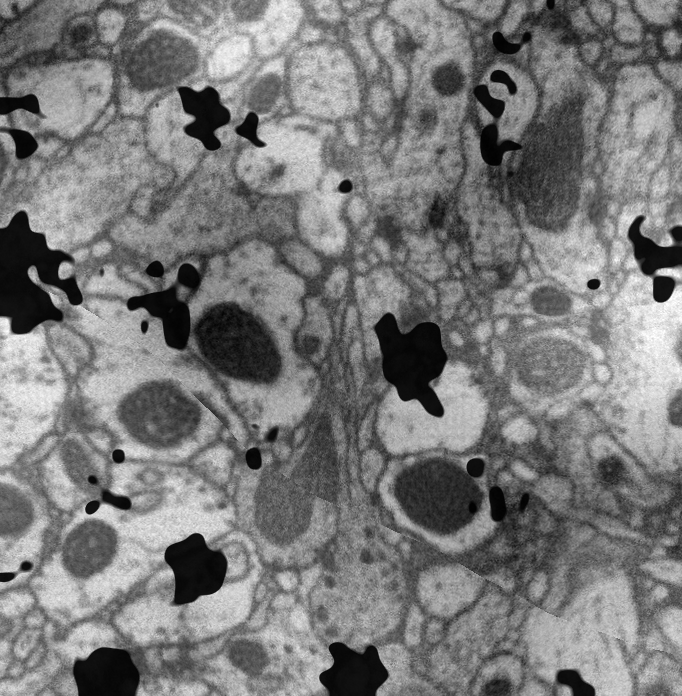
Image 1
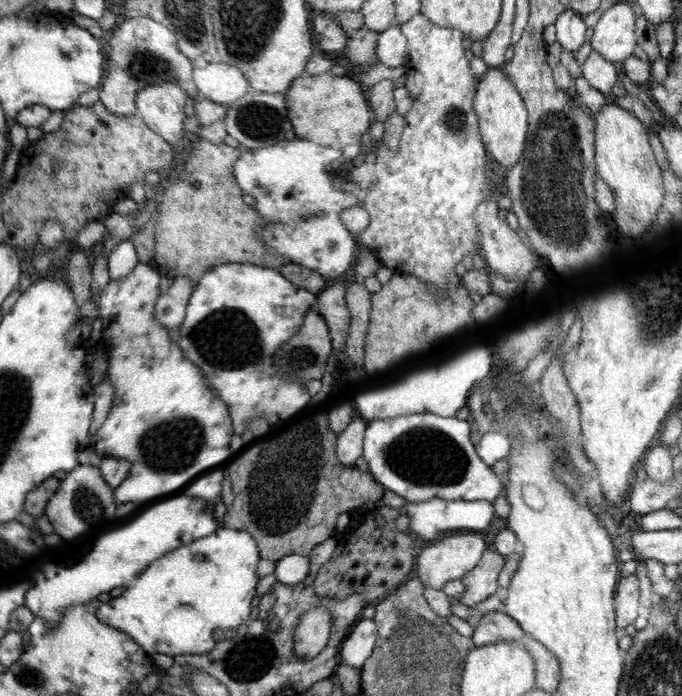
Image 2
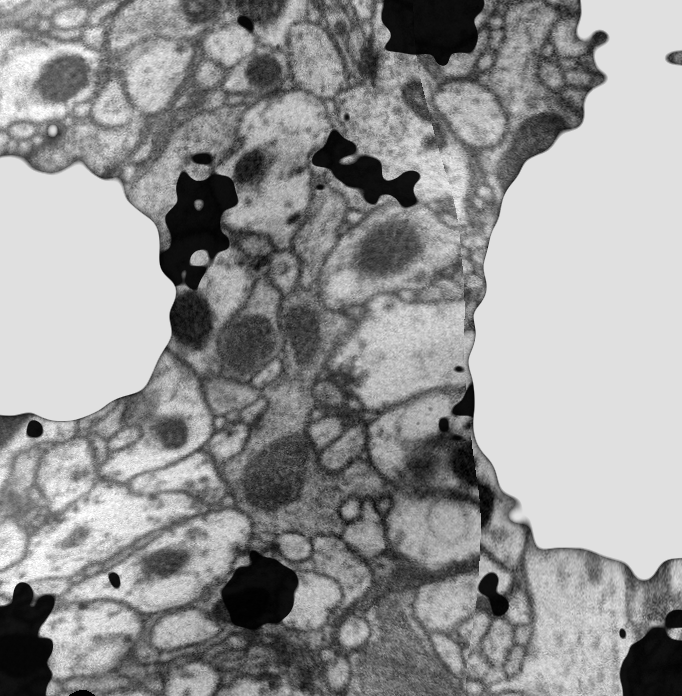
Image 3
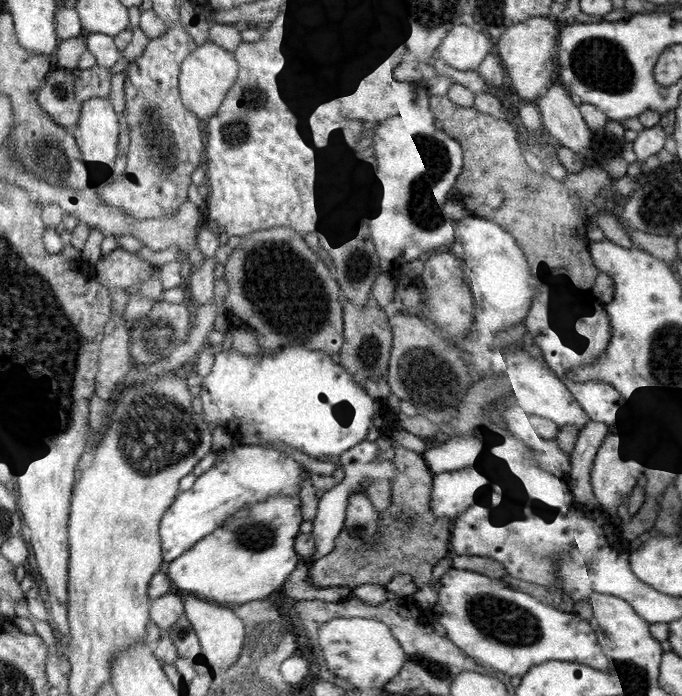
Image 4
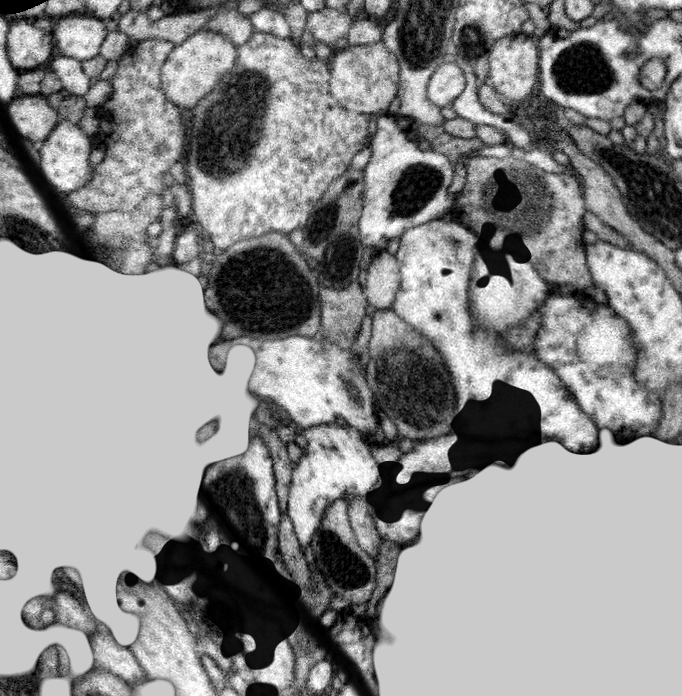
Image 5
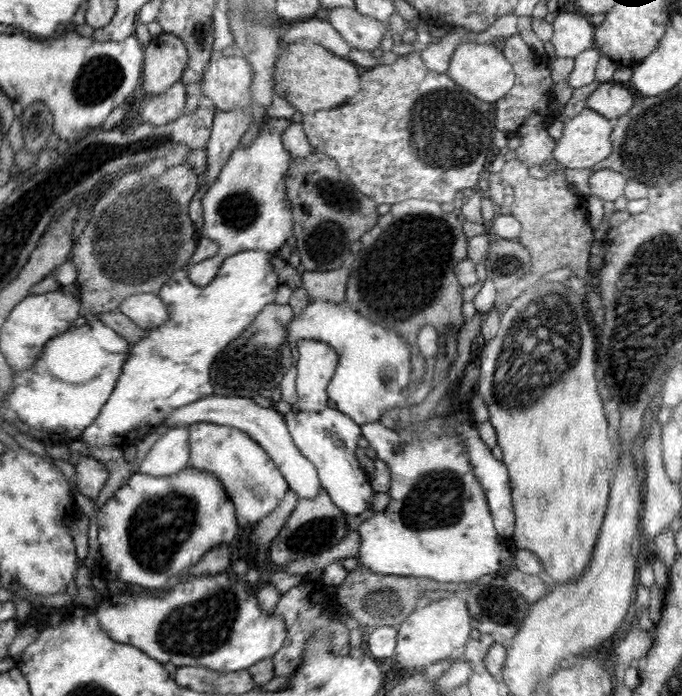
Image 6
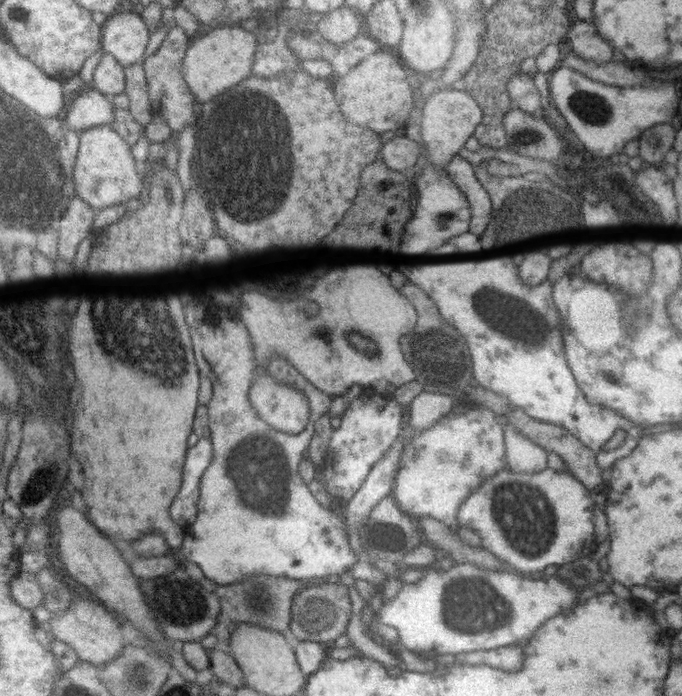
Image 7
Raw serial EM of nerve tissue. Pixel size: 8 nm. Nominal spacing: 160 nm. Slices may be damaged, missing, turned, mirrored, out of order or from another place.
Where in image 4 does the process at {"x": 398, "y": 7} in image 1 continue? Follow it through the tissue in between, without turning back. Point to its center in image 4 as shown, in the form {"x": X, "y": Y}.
{"x": 276, "y": 154}

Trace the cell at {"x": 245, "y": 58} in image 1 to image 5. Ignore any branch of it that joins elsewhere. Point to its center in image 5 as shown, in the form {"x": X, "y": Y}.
{"x": 447, "y": 83}

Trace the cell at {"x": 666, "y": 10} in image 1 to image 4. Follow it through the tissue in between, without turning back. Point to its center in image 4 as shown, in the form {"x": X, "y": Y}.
{"x": 99, "y": 11}

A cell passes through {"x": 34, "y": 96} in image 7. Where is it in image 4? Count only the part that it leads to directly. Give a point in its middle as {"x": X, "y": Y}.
{"x": 35, "y": 4}

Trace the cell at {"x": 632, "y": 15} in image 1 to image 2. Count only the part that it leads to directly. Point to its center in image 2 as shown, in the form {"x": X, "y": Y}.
{"x": 598, "y": 72}

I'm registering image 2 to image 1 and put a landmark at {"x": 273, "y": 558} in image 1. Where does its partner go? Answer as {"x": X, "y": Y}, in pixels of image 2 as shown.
{"x": 271, "y": 549}

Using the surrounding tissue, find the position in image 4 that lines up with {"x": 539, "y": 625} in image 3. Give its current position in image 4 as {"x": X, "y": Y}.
{"x": 141, "y": 600}

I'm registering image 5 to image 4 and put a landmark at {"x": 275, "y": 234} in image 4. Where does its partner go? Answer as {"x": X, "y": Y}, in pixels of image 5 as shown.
{"x": 266, "y": 247}

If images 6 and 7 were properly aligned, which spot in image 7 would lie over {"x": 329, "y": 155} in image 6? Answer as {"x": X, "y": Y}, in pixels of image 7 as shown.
{"x": 358, "y": 180}

